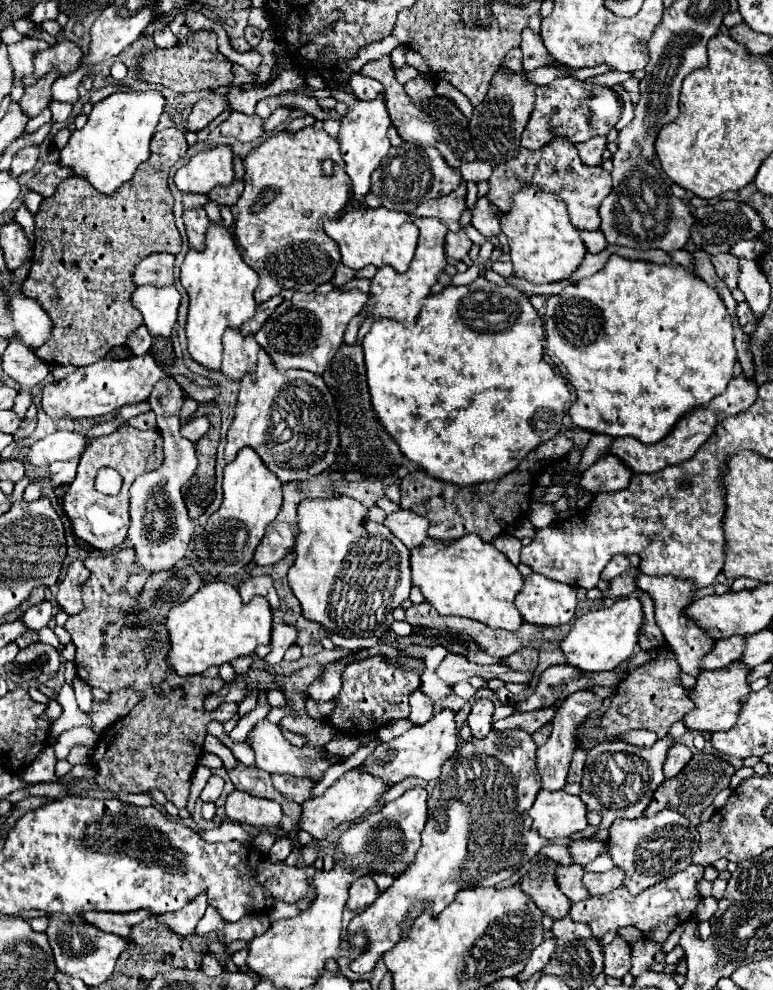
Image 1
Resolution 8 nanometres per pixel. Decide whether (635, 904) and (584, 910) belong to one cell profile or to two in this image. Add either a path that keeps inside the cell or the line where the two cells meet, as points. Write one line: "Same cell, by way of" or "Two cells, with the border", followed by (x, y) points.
Same cell, by way of (609, 914)

